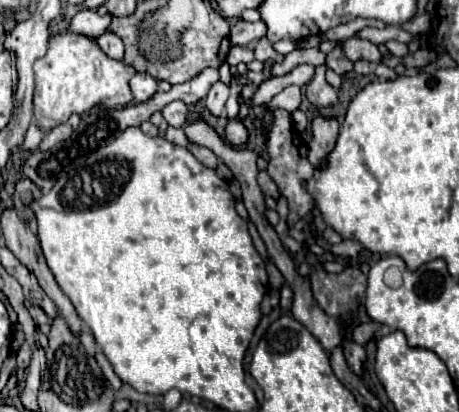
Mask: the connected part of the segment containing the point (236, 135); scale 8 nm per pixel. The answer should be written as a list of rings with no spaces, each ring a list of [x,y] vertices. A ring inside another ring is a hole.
[[[230,120],[226,126],[226,140],[234,146],[240,148],[248,142],[248,130],[240,120]]]

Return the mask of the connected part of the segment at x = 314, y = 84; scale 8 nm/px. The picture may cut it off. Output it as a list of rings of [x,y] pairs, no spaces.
[[[316,68],[316,74],[312,78],[312,82],[306,86],[306,98],[318,106],[318,108],[326,108],[336,104],[338,100],[338,92],[326,82],[324,78],[324,68]]]

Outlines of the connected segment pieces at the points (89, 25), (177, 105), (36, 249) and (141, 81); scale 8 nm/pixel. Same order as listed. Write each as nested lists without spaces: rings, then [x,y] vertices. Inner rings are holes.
[[[84,8],[70,20],[70,24],[64,28],[64,32],[71,31],[86,35],[88,38],[98,38],[108,30],[110,22],[112,22],[110,14],[100,16],[96,10]]]
[[[174,100],[162,110],[162,114],[164,114],[164,120],[170,126],[182,128],[186,124],[186,120],[188,120],[188,106],[182,100]]]
[[[4,210],[4,214],[2,214],[2,234],[4,234],[6,248],[38,278],[38,284],[52,298],[52,302],[58,308],[58,314],[66,320],[70,330],[74,334],[80,334],[82,332],[82,320],[78,318],[72,302],[66,298],[66,294],[56,284],[52,272],[48,270],[36,234],[32,234],[26,228],[26,224],[18,218],[16,210]]]
[[[142,72],[130,80],[130,90],[134,94],[134,102],[146,102],[158,92],[158,80],[150,74]]]

